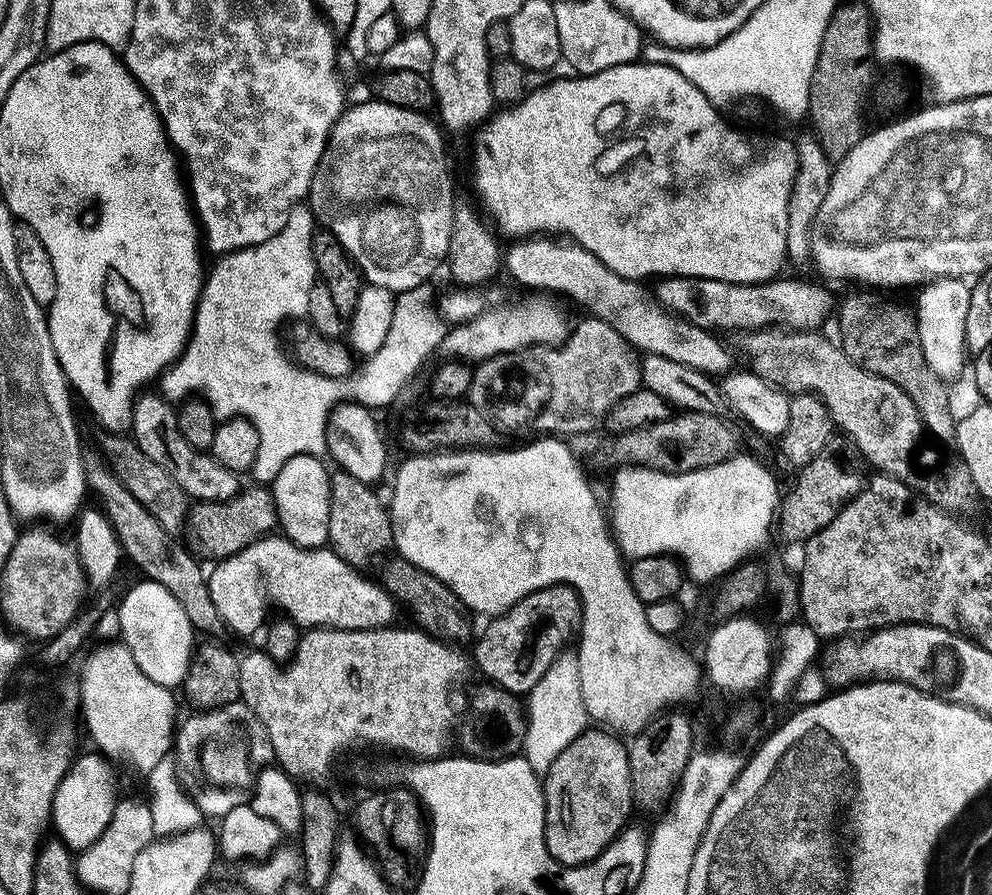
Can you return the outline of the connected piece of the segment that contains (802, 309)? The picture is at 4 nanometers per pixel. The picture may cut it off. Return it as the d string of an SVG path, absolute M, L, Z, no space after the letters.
M669 276L661 279L654 291L657 301L667 311L696 324L699 328L718 330L725 328L728 334L737 330L771 328L819 329L834 308L834 300L824 288L807 284L804 280L777 278L766 284L731 284L701 276Z

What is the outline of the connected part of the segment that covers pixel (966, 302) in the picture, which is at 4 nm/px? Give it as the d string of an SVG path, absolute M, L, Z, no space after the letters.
M964 278L934 280L925 283L919 292L918 302L914 306L924 358L934 374L942 381L951 382L961 374L964 360L968 358L965 349L965 330L972 293L969 281Z

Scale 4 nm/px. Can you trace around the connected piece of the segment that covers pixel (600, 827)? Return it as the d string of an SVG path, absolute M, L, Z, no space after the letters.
M585 730L578 738L574 738L574 742L570 742L570 746L566 746L566 750L562 750L558 758L554 758L554 762L542 776L544 841L549 854L562 866L585 864L598 858L598 854L602 854L602 850L606 850L606 846L610 846L610 842L616 839L621 829L629 823L628 815L632 808L634 809L630 762L625 741L620 741L619 735L606 730L592 731Z

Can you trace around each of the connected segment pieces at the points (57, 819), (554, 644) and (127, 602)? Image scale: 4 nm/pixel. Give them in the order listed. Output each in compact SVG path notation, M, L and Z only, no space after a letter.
M94 750L73 759L69 765L66 775L60 779L58 790L54 794L54 802L52 803L52 826L55 826L59 839L63 845L74 849L74 852L81 852L88 849L101 835L105 832L106 826L109 825L110 818L116 809L116 802L119 797L117 792L116 774L113 766L115 766L104 754Z
M551 584L542 590L534 590L526 594L510 610L501 612L500 615L491 617L484 629L479 629L474 643L470 648L470 660L477 673L484 675L487 683L495 684L498 688L504 688L508 692L527 694L538 686L542 674L550 670L556 657L565 651L564 644L573 643L578 629L582 623L582 609L580 607L580 595L576 589L568 584Z
M147 578L141 581L141 584L134 585L125 596L123 593L118 604L120 632L124 635L120 635L122 643L129 648L142 673L166 688L175 689L183 685L194 651L194 629L190 618L186 618L186 610L178 606L178 598L174 598L174 594L166 590L166 586L158 586L158 582Z

